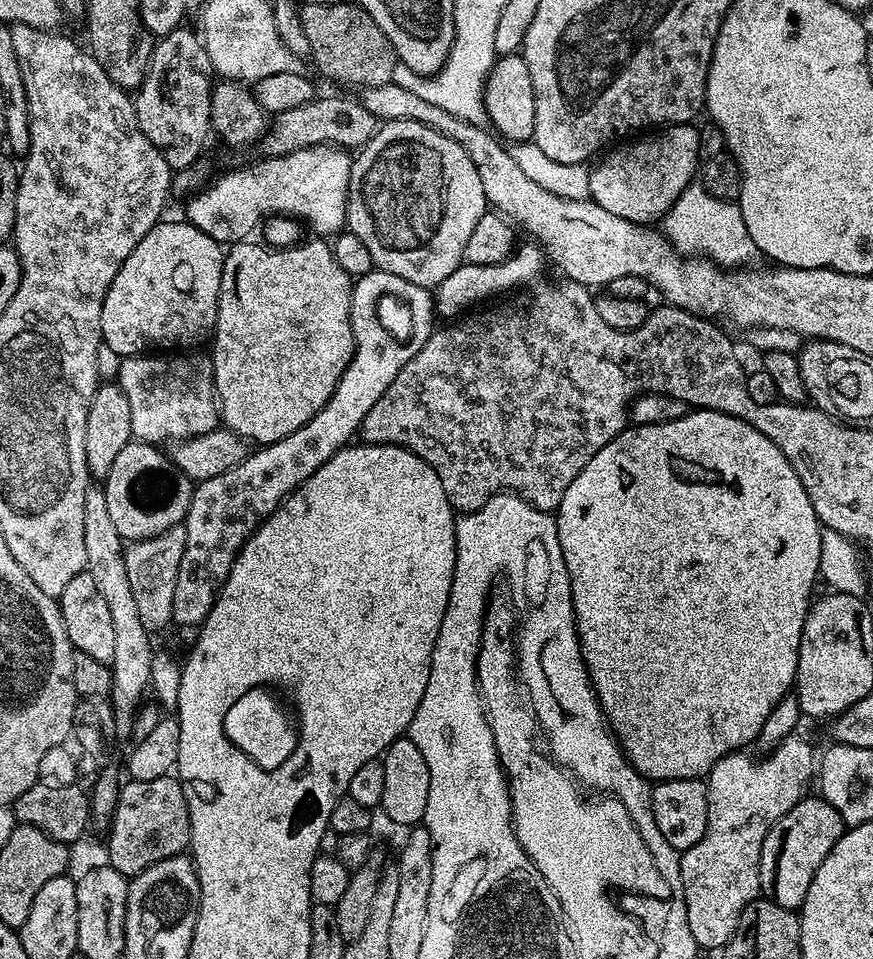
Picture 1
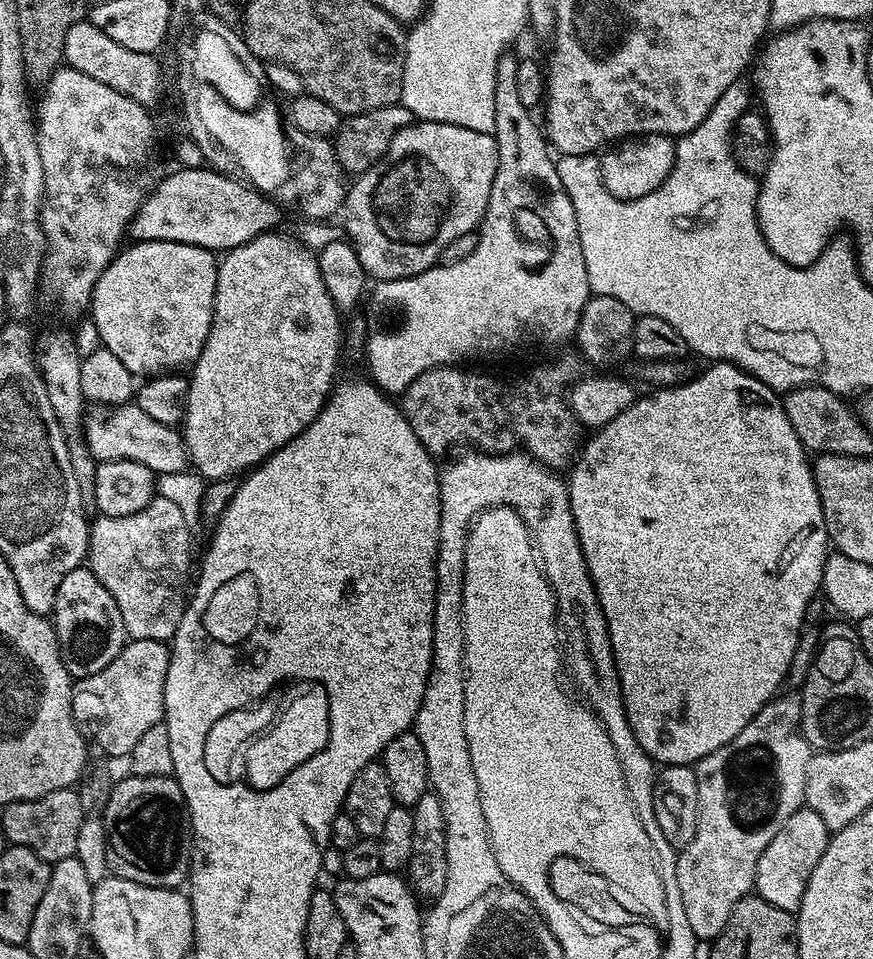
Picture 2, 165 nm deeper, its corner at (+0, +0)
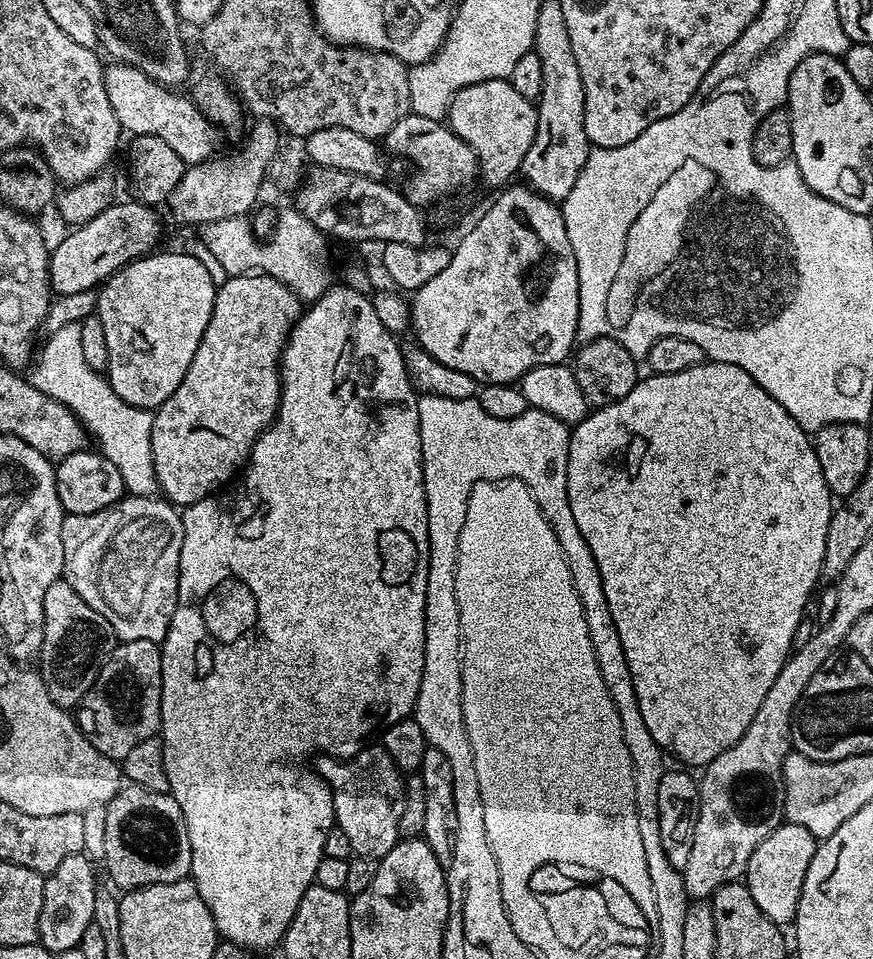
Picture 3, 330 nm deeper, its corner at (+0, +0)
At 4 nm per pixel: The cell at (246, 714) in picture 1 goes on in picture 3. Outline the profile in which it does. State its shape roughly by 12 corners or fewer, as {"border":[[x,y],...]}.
{"border":[[383,746],[323,754],[335,827],[379,861],[401,839],[406,780]]}

